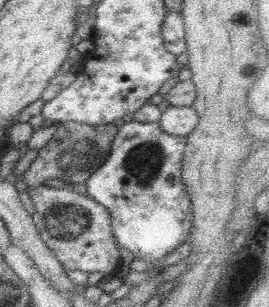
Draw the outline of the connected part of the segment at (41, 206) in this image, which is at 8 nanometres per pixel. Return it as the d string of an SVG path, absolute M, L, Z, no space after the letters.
M37 187L27 189L35 208L31 217L40 238L54 253L66 271L82 270L87 273L102 272L103 277L120 275L120 252L111 231L111 216L105 206L86 194L66 188Z

